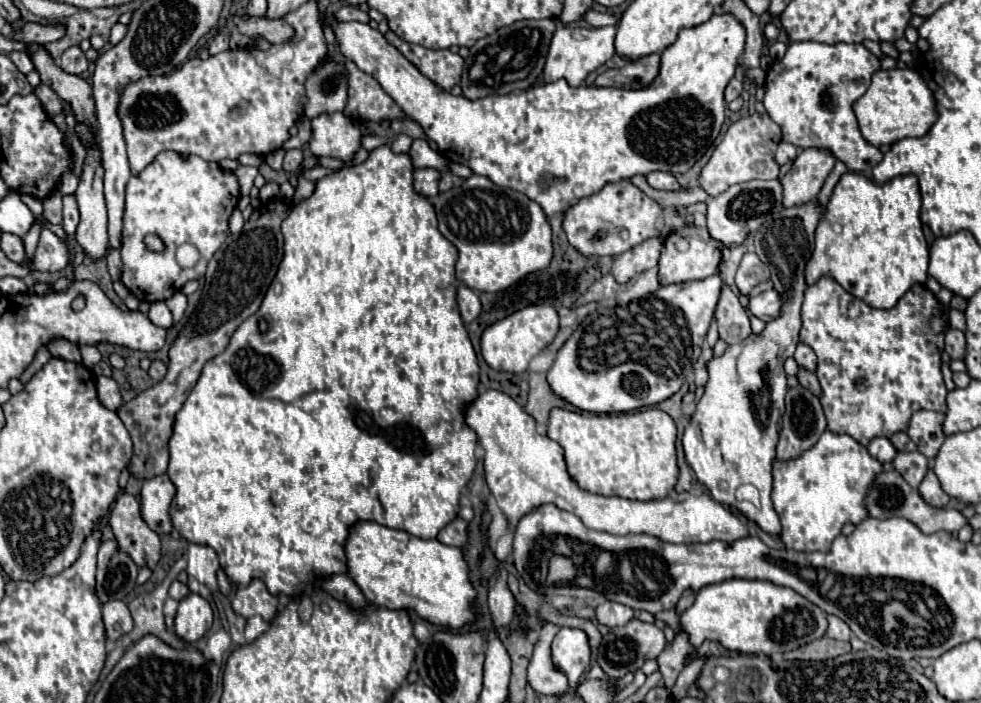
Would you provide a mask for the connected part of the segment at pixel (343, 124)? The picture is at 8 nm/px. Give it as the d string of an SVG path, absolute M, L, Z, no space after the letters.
M344 112L320 114L310 120L312 136L310 150L314 156L332 156L340 160L350 160L360 148L362 132L358 124L344 116Z

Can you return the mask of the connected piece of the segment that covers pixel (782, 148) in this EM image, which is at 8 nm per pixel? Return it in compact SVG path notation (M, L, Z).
M780 142L774 160L778 162L778 166L784 166L786 162L792 162L796 158L796 154L798 154L798 148L796 146L792 146L788 142Z

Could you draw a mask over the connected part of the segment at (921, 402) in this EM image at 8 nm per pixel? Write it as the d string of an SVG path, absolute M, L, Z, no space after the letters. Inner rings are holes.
M826 276L808 286L802 302L800 342L810 346L818 356L816 376L822 386L820 402L828 420L828 430L834 434L850 434L856 442L868 446L868 442L876 436L890 438L894 432L904 432L908 428L910 416L918 408L944 412L948 394L940 372L944 330L946 322L942 316L942 304L922 284L914 284L890 310L868 306Z

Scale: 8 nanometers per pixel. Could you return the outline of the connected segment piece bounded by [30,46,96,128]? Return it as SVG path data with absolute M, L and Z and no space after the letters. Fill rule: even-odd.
M42 46L30 52L30 56L34 60L34 66L38 68L42 82L46 82L62 100L70 102L72 112L80 122L86 122L96 128L96 108L90 84L80 76L72 76L60 70Z

